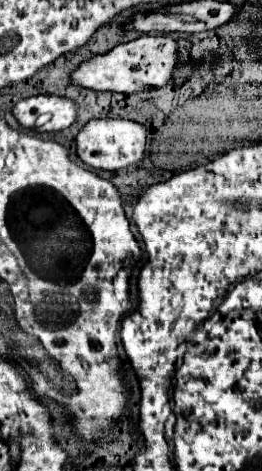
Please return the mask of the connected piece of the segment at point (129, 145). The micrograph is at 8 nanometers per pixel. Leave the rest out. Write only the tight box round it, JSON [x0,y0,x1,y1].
[76,119,148,171]

